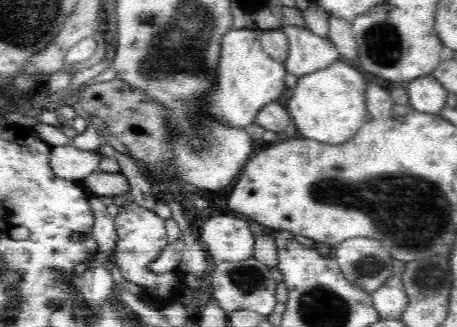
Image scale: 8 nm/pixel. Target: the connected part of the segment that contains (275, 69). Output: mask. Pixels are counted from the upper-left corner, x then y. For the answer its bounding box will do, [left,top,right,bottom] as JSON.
[205,27,286,129]

